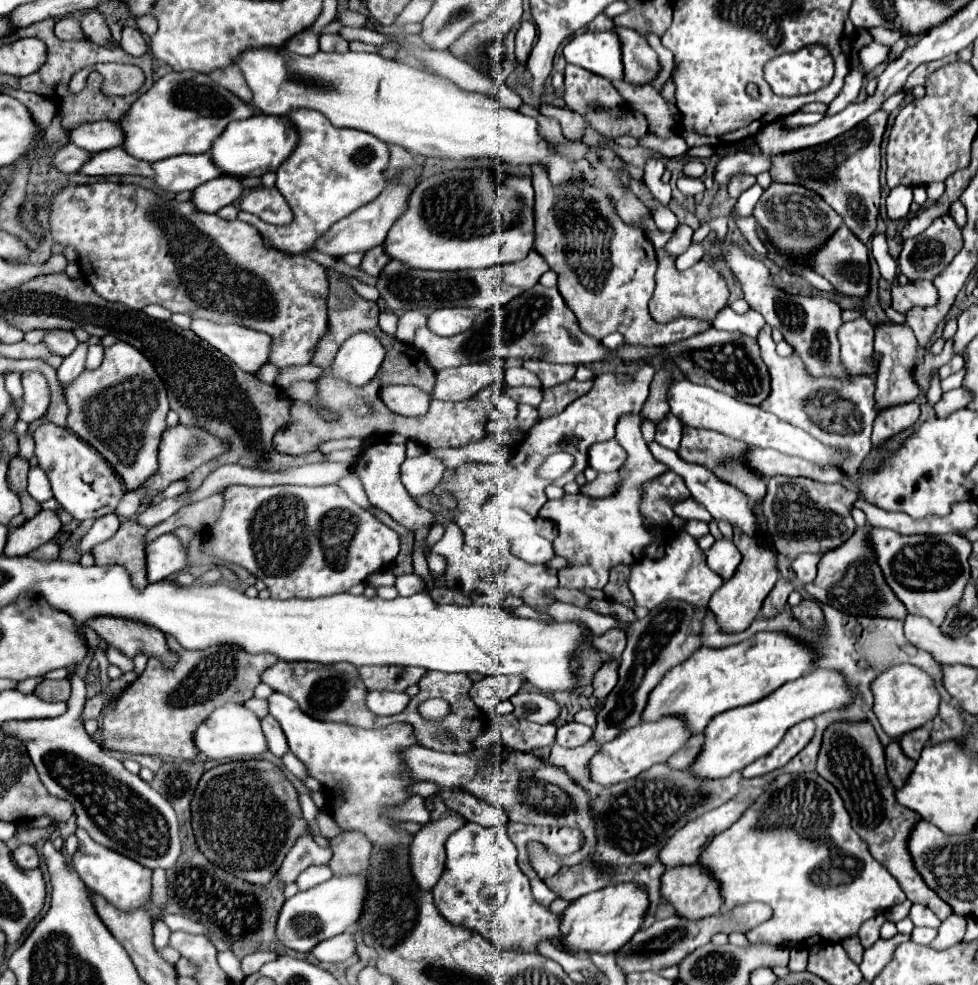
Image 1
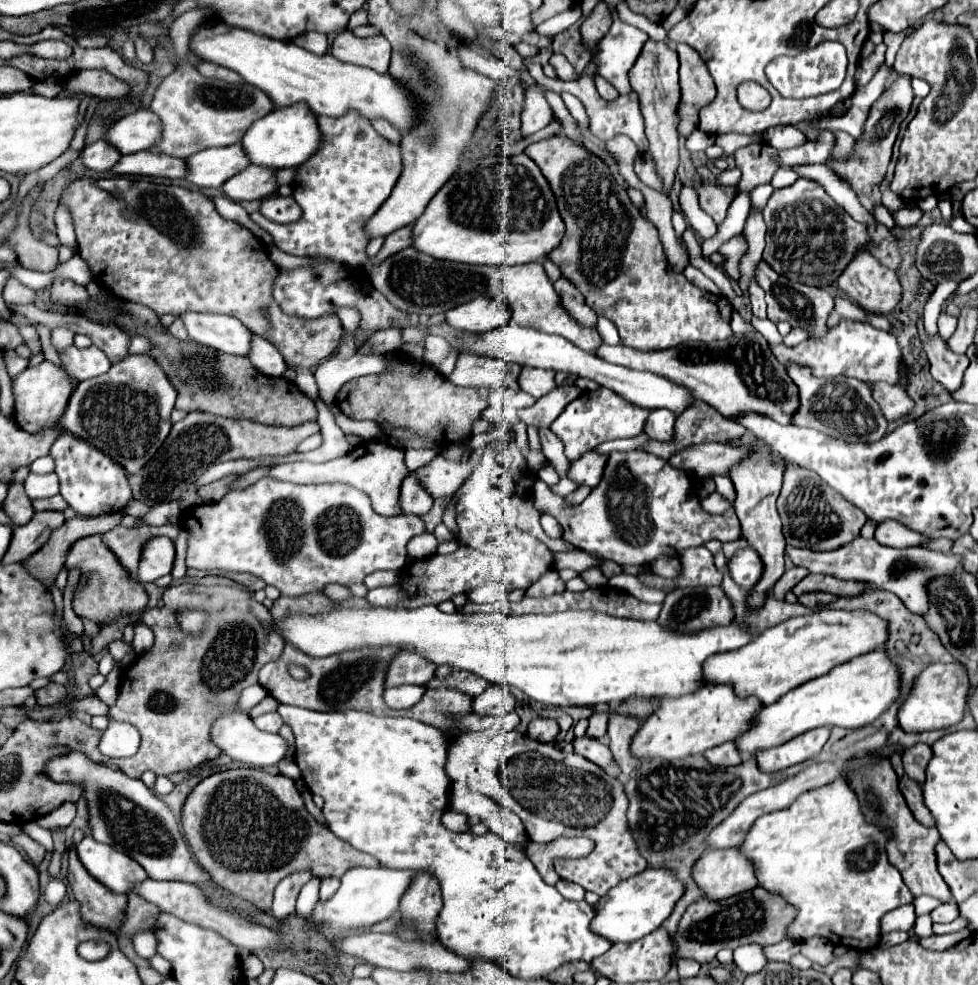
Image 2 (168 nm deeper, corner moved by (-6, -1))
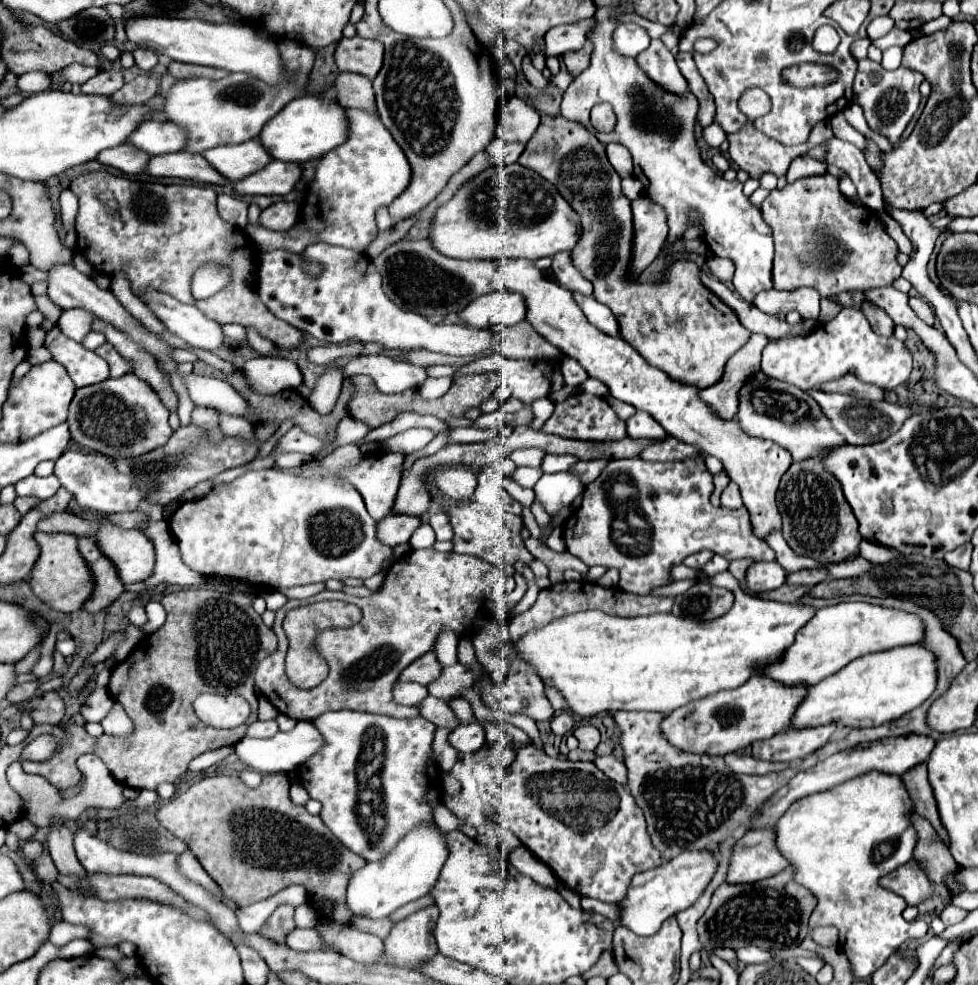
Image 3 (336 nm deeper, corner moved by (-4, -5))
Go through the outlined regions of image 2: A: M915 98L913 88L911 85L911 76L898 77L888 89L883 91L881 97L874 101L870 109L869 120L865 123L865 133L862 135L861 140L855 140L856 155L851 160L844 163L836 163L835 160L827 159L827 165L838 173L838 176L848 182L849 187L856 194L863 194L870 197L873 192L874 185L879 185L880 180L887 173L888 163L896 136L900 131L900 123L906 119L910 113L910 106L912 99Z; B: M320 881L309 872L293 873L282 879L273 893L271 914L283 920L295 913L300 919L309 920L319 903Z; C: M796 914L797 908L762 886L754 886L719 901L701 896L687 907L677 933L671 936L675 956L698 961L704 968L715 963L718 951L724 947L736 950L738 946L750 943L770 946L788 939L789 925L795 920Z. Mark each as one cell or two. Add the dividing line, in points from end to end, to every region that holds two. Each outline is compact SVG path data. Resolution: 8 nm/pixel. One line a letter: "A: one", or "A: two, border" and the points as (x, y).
A: one
B: two, border (312, 878), (301, 887), (297, 894), (294, 905), (295, 912)
C: one

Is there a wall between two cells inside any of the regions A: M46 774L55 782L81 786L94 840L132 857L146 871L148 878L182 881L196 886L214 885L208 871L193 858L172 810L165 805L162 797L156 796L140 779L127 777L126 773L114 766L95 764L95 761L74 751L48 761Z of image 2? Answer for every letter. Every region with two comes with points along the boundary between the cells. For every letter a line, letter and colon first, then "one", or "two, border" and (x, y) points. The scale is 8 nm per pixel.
A: one

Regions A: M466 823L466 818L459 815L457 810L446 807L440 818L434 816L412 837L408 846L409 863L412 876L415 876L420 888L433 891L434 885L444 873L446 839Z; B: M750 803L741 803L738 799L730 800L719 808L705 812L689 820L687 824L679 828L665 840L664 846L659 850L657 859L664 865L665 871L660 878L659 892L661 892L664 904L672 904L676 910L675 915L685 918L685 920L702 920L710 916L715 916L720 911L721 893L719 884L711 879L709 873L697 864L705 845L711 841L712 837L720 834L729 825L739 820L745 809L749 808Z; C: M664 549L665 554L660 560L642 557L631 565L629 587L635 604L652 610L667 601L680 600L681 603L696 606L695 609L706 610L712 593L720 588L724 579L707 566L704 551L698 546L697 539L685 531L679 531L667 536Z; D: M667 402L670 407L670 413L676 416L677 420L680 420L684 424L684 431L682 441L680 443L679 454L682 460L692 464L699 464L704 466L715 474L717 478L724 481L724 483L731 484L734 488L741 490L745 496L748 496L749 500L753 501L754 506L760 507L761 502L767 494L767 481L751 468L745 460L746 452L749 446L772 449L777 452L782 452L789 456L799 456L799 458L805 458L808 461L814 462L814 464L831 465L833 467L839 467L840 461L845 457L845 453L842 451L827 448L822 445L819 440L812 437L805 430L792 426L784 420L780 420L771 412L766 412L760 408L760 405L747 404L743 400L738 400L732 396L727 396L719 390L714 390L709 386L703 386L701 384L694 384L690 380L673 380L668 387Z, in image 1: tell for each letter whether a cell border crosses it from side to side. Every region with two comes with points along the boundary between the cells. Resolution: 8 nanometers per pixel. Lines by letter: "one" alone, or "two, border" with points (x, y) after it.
A: one
B: two, border (696, 864), (667, 867), (665, 869)
C: one
D: two, border (685, 427), (720, 431), (749, 445)

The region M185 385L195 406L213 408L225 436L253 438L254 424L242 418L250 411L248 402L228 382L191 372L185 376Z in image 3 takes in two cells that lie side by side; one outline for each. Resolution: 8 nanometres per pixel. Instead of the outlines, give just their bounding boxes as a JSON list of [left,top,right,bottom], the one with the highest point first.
[[185,372,250,417],[213,408,255,440]]

